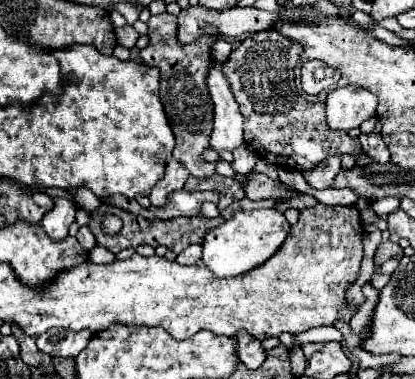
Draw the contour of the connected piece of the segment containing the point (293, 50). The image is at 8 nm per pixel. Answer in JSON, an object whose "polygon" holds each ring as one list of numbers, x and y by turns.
{"polygon":[[260,31,258,35,250,35,240,43,238,49,230,53,228,63,224,63,224,71,228,73,228,81,232,85,232,93,240,103,240,113,244,115,244,143,256,149,256,153,278,167,290,167,296,171,308,171,316,167,328,155,342,155,350,153,356,157,362,153,358,139,348,137,344,131,332,131,326,125,326,105,324,103,308,103,298,91,294,83,294,65,300,59,302,45,286,39,280,31]]}

